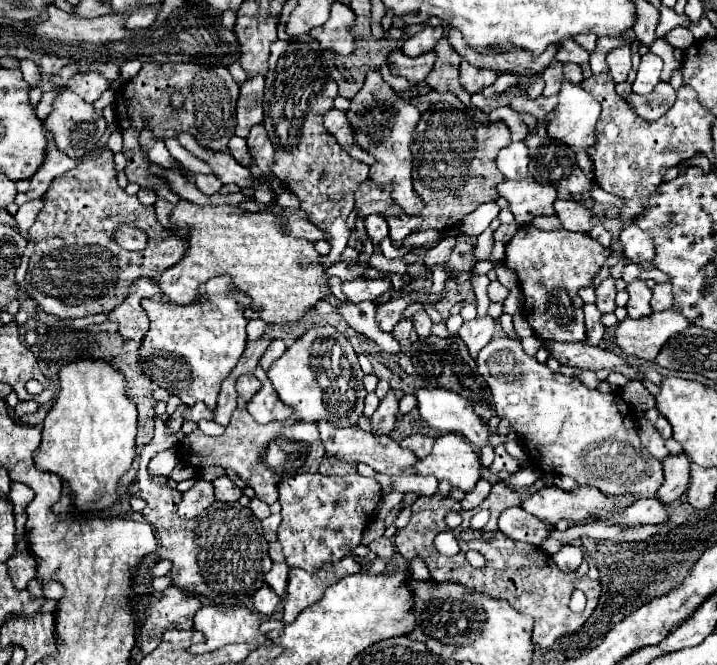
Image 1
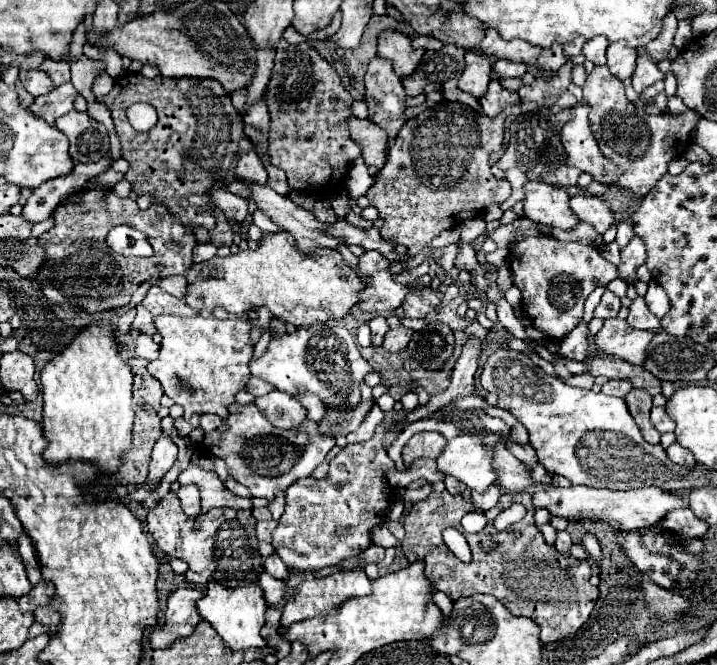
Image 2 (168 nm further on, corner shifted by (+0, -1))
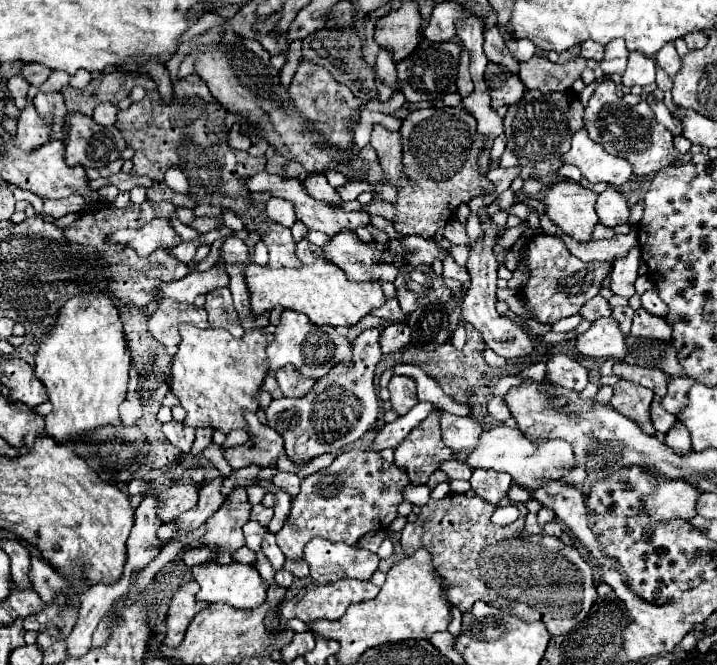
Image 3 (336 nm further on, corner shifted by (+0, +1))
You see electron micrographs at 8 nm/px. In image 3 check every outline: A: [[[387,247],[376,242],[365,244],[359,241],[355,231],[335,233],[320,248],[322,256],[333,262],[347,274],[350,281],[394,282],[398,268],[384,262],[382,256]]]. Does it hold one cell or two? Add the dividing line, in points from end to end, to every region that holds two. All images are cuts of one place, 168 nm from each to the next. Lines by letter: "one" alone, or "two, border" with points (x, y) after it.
A: one

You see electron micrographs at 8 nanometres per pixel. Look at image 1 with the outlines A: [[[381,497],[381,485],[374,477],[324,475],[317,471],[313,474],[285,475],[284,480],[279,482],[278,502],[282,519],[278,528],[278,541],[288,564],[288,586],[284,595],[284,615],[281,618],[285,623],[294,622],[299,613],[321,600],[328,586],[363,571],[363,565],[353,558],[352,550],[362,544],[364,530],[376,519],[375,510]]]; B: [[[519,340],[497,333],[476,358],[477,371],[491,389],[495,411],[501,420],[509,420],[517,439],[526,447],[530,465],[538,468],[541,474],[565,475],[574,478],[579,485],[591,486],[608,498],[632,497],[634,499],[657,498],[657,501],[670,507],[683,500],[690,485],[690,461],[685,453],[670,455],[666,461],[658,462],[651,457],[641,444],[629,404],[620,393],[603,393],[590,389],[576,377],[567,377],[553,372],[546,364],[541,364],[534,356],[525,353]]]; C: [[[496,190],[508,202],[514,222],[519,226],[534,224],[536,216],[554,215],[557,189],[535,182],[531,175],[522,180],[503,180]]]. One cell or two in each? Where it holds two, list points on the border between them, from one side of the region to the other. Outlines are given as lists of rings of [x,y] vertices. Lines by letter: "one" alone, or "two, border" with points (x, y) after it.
A: two, border (351, 555), (344, 555), (337, 561), (324, 562), (312, 571), (297, 566), (288, 567)
B: two, border (662, 462), (663, 480), (655, 494), (656, 496)
C: one

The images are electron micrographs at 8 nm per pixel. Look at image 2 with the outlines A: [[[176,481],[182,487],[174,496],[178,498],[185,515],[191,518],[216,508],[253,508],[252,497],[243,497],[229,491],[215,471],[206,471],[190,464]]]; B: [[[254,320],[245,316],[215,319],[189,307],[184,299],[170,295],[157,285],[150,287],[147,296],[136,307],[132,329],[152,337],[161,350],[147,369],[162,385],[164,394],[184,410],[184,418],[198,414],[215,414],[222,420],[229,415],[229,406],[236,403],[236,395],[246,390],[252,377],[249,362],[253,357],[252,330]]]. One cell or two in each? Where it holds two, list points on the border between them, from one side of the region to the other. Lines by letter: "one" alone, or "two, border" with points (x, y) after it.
A: two, border (182, 486), (193, 483), (198, 488), (200, 499), (198, 515)
B: two, border (200, 313), (194, 316), (159, 315), (153, 322), (160, 335), (160, 343)

